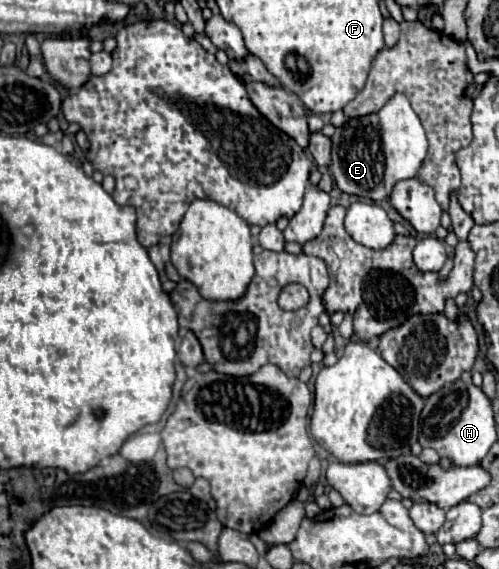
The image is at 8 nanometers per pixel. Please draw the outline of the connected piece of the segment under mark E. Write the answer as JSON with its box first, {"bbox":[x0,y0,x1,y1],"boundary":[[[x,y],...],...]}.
{"bbox":[330,94,428,202],"boundary":[[[396,94],[378,114],[346,120],[336,128],[332,136],[330,172],[342,192],[382,202],[390,196],[396,182],[418,174],[426,150],[428,140],[416,112],[404,94]]]}

